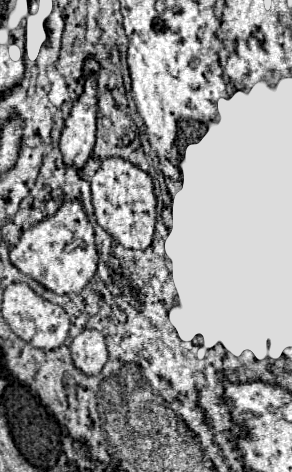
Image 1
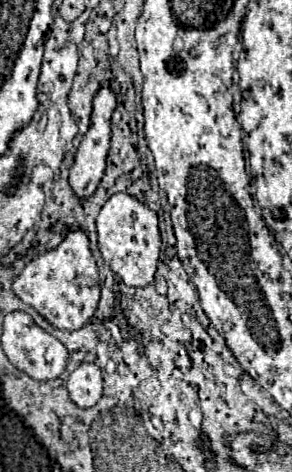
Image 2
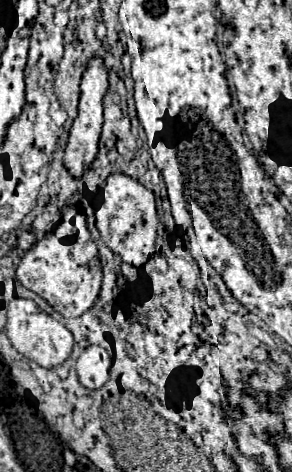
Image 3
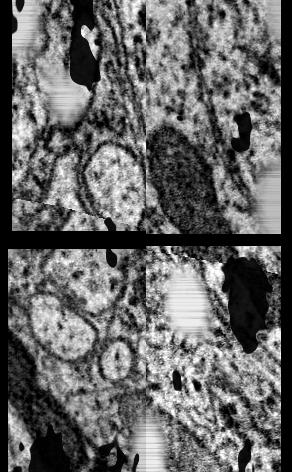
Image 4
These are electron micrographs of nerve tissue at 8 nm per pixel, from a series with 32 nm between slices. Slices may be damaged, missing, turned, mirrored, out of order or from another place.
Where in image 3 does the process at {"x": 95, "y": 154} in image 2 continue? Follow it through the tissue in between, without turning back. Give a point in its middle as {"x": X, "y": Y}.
{"x": 82, "y": 150}

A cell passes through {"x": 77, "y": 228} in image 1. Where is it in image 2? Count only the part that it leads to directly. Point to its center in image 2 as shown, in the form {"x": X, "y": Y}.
{"x": 63, "y": 285}

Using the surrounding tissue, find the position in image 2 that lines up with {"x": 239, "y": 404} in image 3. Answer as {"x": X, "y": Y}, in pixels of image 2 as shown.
{"x": 233, "y": 468}

